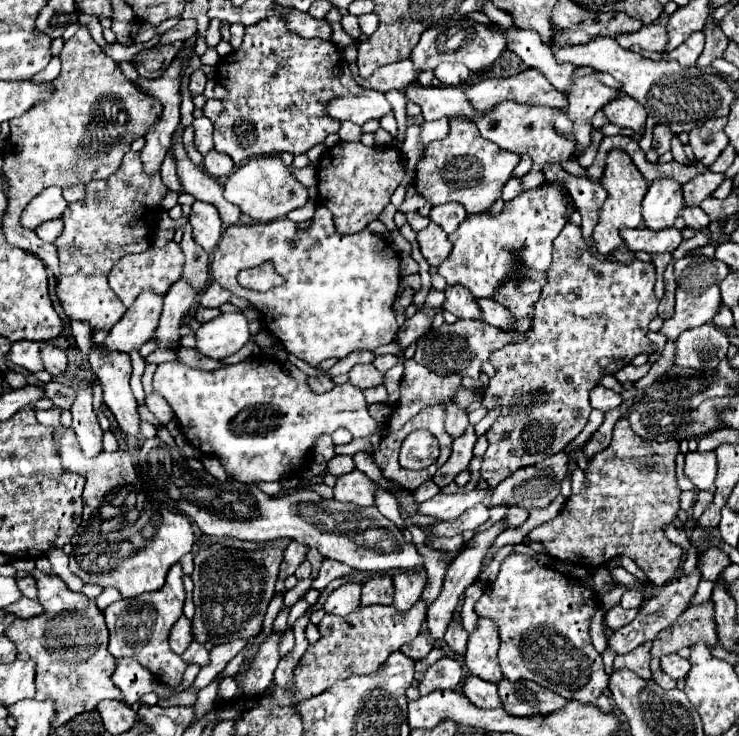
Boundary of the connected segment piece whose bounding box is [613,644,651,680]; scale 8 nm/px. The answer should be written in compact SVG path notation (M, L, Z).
M641 644L633 652L617 656L613 666L615 668L627 668L627 670L635 672L637 676L641 676L643 680L649 680L651 678L651 670L649 670L651 656L649 656L649 650L651 650L651 644Z

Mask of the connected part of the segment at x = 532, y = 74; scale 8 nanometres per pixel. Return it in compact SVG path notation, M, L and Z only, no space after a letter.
M527 70L527 72L521 72L517 76L509 76L509 78L487 78L487 80L481 80L473 86L467 88L467 100L471 102L471 106L481 114L481 112L491 112L497 104L505 102L505 100L513 100L513 102L519 102L519 104L531 104L531 106L549 106L549 108L559 108L563 110L565 104L567 104L567 96L559 90L555 90L547 80L545 76L541 76L541 72L537 70Z

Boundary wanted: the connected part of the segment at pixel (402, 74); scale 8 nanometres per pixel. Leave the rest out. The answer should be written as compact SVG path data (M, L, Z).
M409 58L399 60L389 66L381 66L379 70L373 72L369 78L355 78L355 82L361 88L371 88L377 92L387 92L387 90L403 90L407 84L417 80L419 72L413 72L413 64L409 64Z

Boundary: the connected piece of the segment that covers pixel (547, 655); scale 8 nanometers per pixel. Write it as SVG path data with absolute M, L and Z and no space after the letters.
M511 552L499 570L497 580L485 590L485 594L475 604L475 612L481 618L495 622L501 638L499 664L507 680L533 680L539 686L547 686L555 694L567 700L579 700L585 704L595 704L597 698L609 684L609 676L603 668L601 654L595 652L589 636L589 626L593 614L599 610L599 598L583 582L569 578L555 568L541 564L525 554Z

